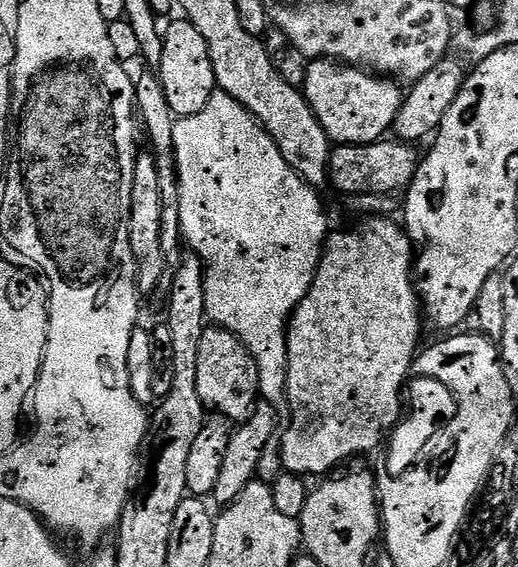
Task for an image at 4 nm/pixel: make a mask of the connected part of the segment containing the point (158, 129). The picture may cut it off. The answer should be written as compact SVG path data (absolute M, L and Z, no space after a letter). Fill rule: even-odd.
M147 73L140 79L134 80L135 85L135 110L138 118L147 122L147 133L151 137L150 150L155 156L157 165L157 178L161 184L161 201L163 212L161 213L161 245L168 249L174 249L181 243L181 213L179 212L179 169L177 166L177 136L175 125L177 117L169 109L169 97L165 97L163 82L158 74Z

